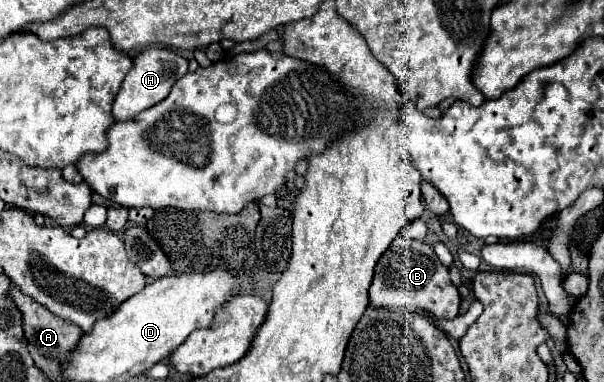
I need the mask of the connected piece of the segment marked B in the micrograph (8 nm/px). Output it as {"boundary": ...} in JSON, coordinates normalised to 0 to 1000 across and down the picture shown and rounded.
{"boundary":[[[661,613],[647,644],[634,660],[621,696],[621,723],[611,754],[614,801],[624,806],[671,806],[671,812],[707,812],[724,832],[753,832],[763,806],[763,770],[747,738],[743,702],[727,686],[717,644],[700,628],[674,623]]]}

